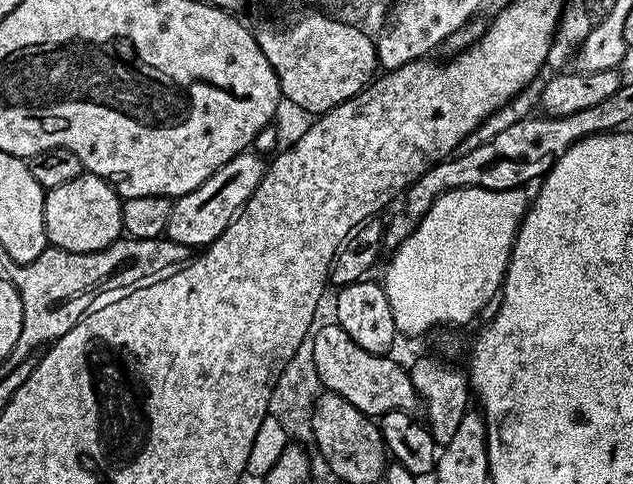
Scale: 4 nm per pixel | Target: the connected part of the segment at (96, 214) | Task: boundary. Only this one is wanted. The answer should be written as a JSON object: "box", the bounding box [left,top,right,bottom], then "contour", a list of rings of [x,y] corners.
{"box":[44,174,123,252],"contour":[[[83,174],[46,192],[44,222],[47,241],[55,248],[69,252],[104,250],[123,235],[122,200],[110,181]]]}

